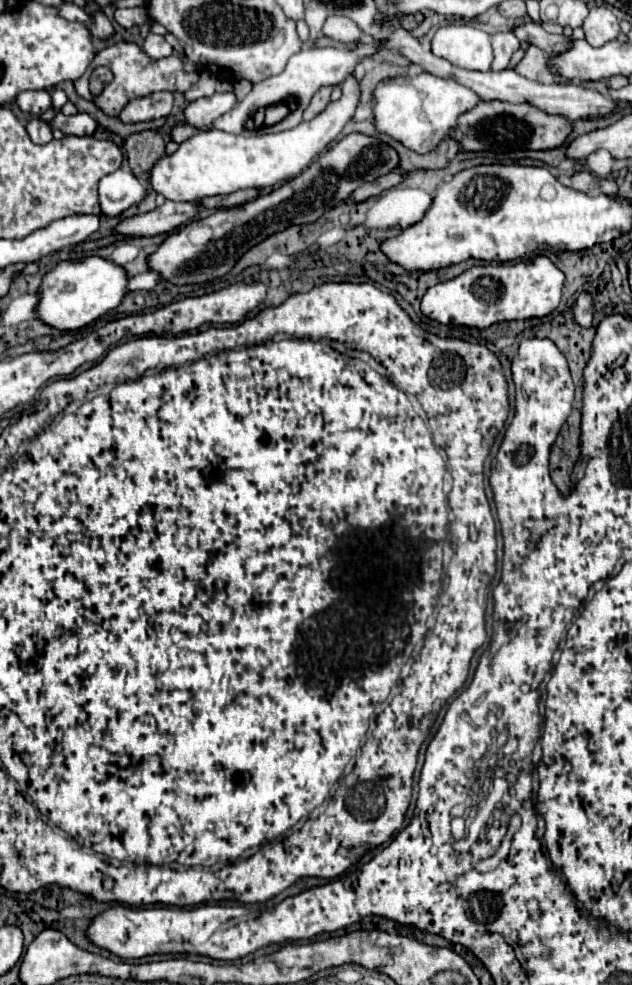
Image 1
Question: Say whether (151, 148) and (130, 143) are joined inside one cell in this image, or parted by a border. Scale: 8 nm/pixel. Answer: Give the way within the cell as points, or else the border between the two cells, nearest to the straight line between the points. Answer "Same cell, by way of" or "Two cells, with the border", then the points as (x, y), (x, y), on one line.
Same cell, by way of (141, 139)

